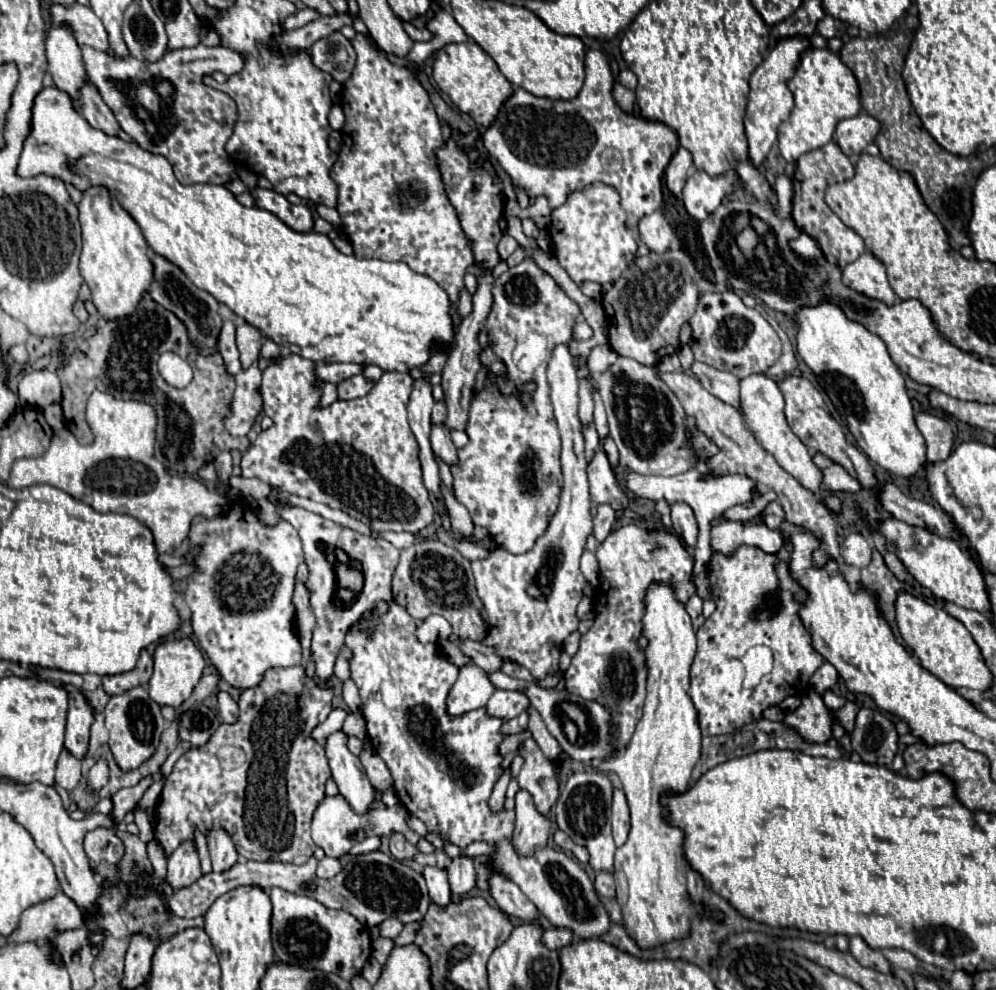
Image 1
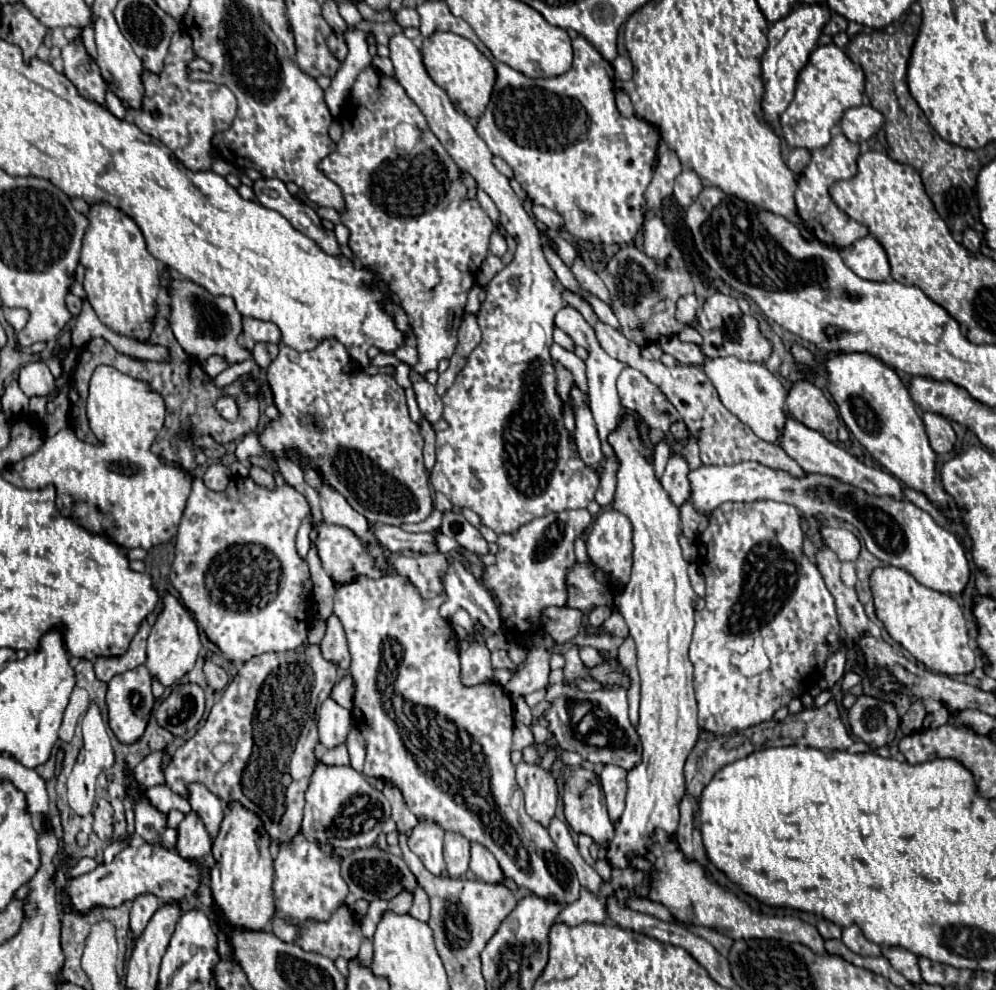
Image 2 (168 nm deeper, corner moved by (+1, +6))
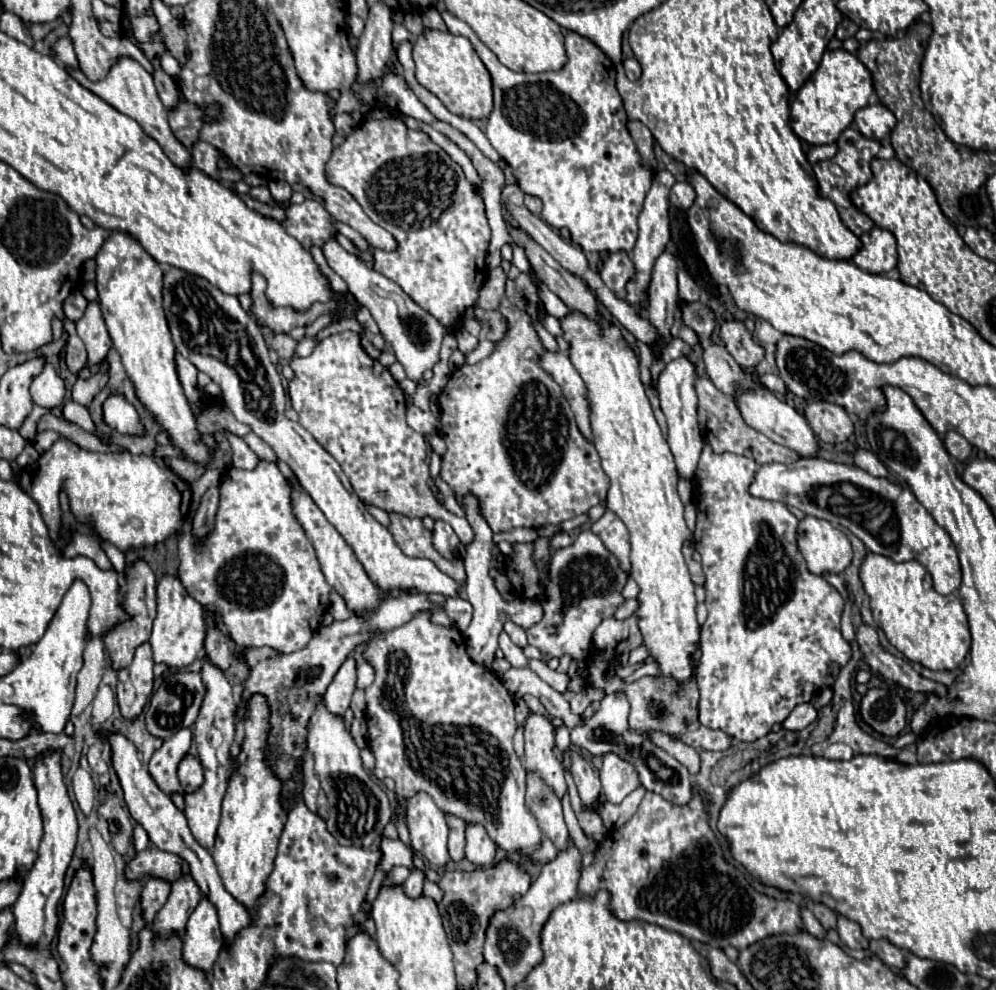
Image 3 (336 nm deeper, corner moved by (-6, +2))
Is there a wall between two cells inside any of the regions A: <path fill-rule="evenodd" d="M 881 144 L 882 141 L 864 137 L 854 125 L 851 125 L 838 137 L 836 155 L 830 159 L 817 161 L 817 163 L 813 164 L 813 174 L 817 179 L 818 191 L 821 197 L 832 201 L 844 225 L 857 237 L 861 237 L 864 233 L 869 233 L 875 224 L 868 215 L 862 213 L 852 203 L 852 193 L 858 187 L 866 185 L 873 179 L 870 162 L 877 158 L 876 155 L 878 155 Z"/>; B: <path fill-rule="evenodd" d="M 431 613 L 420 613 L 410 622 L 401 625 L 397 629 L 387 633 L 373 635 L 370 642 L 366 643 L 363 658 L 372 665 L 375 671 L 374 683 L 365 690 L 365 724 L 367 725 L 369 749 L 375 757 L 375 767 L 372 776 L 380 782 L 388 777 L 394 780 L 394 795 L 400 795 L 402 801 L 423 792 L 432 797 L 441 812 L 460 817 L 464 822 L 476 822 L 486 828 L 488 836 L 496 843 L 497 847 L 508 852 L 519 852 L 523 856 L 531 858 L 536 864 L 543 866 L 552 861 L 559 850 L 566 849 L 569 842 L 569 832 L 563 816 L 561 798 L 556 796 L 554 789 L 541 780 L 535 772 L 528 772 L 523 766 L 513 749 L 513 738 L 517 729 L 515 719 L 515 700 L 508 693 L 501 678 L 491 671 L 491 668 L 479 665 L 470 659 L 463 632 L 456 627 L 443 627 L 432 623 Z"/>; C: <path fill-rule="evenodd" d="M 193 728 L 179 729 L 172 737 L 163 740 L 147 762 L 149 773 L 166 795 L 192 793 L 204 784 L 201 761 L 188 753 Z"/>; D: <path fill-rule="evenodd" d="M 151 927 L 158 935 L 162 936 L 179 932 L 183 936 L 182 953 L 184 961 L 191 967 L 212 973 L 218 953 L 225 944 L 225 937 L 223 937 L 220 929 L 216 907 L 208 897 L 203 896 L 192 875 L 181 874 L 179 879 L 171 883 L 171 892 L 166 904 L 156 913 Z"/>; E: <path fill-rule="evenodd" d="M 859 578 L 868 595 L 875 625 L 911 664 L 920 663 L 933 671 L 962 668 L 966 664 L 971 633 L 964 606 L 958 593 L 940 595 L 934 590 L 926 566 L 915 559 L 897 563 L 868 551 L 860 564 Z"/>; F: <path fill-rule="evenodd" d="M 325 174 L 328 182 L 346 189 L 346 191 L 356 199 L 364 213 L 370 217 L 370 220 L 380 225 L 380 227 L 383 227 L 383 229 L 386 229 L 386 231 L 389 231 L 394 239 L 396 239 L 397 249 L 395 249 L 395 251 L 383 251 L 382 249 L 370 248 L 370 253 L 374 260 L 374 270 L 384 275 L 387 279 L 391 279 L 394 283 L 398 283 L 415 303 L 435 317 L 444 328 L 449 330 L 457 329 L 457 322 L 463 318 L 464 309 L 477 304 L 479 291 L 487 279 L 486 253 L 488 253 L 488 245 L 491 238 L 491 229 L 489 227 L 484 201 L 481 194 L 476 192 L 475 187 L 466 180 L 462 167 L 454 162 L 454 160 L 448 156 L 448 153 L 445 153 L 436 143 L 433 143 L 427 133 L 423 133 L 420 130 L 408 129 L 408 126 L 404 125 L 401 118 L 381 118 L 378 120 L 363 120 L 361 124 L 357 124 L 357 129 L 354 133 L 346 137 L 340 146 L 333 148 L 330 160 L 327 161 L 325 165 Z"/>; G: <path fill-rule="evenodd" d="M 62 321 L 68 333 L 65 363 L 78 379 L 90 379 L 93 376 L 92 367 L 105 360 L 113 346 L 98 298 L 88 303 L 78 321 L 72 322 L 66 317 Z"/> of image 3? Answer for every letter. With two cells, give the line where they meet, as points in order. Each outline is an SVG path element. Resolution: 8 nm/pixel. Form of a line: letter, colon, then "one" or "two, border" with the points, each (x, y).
A: one
B: two, border (526, 770), (524, 793), (526, 807), (534, 817), (541, 832), (558, 850)
C: two, border (187, 752), (178, 761), (176, 769), (179, 785), (185, 792)
D: two, border (202, 895), (187, 918), (182, 935)
E: one
F: one
G: two, border (75, 322), (76, 333), (84, 345), (86, 354), (85, 362), (77, 371), (77, 374)

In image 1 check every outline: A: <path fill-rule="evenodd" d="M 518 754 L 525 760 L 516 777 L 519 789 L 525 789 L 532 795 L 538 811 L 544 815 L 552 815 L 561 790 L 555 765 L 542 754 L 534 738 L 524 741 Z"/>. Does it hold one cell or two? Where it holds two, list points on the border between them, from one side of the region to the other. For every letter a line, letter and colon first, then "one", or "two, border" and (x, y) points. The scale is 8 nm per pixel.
A: one

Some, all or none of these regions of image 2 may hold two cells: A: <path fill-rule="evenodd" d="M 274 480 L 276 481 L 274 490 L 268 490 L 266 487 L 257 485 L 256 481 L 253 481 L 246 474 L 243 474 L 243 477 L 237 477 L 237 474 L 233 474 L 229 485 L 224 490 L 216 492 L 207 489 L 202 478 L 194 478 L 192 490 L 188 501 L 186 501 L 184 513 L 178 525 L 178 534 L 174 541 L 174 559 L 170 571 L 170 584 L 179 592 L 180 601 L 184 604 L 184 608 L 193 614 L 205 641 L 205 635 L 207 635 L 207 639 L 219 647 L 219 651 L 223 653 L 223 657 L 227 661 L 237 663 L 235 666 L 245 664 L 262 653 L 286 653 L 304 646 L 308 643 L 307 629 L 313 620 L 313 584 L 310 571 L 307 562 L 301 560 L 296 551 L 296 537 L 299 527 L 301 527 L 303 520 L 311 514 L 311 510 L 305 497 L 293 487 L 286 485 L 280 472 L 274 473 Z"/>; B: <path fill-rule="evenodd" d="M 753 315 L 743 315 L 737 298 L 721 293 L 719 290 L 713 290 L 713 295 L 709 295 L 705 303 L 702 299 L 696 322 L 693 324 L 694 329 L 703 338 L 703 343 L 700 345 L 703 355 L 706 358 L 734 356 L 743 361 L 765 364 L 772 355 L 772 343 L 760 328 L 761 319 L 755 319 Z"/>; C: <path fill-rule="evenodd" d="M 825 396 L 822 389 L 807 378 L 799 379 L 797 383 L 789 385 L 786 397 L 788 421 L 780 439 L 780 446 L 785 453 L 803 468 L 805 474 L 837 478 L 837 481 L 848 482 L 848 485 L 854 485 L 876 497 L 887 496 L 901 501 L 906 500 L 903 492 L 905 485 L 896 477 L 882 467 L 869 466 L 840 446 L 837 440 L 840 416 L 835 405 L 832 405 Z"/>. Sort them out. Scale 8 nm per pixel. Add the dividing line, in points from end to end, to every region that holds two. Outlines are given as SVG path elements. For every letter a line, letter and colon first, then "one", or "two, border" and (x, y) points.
A: one
B: one
C: two, border (788, 417), (818, 430), (829, 440), (838, 443)

